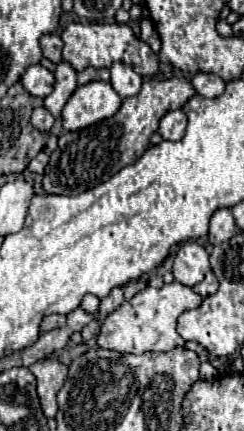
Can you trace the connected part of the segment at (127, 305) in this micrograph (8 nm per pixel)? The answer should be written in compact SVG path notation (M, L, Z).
M170 283L160 289L146 287L138 291L132 299L124 301L116 311L112 311L100 327L98 333L98 347L112 349L118 353L146 353L146 351L170 351L174 345L184 345L180 335L176 333L176 319L182 311L194 309L202 303L202 297L194 293L190 287L182 283Z

